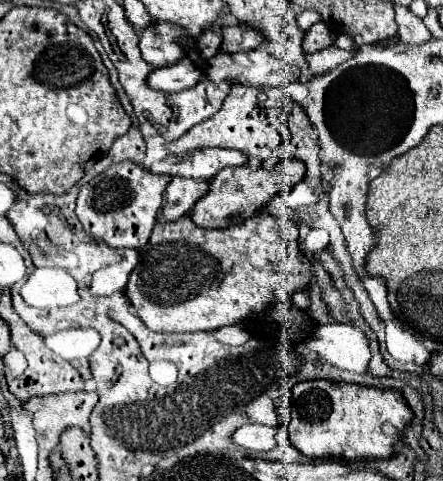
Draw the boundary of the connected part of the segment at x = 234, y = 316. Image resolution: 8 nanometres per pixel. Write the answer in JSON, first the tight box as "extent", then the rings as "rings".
{"extent":[125,211,311,331],"rings":[[[259,211],[257,217],[247,219],[243,225],[229,229],[201,229],[193,225],[189,213],[185,213],[175,223],[157,221],[151,233],[149,243],[143,247],[137,267],[129,275],[125,295],[135,307],[137,317],[151,331],[213,331],[217,327],[233,325],[243,321],[253,313],[265,311],[273,299],[291,301],[295,291],[301,291],[311,279],[311,261],[301,253],[297,243],[299,231],[297,223],[273,219],[265,211]]]}

